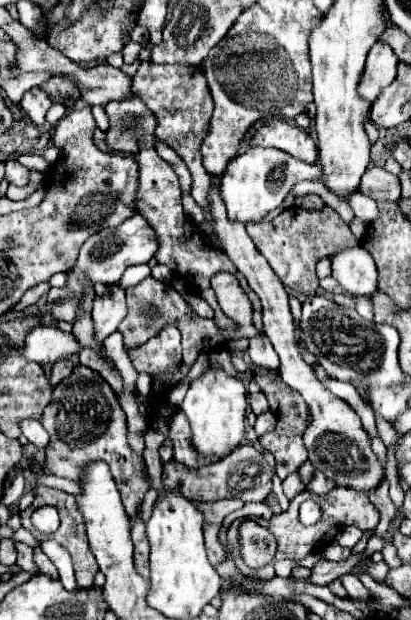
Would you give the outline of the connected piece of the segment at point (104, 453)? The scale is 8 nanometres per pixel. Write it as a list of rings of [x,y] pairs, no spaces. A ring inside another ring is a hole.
[[[82,364],[76,366],[68,380],[60,382],[60,386],[52,390],[52,402],[44,408],[40,422],[50,434],[44,466],[52,474],[76,480],[80,478],[84,464],[92,460],[104,460],[110,466],[114,482],[122,494],[126,514],[132,516],[136,512],[144,494],[148,492],[142,460],[130,450],[126,442],[126,416],[114,390],[108,386],[108,382],[104,382],[104,378],[100,378],[96,370],[88,370],[88,366]]]

